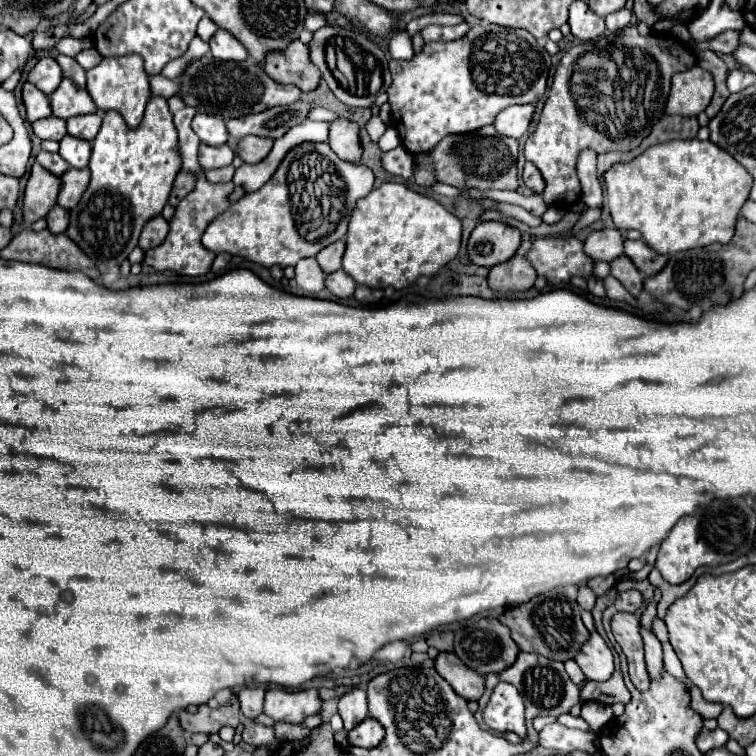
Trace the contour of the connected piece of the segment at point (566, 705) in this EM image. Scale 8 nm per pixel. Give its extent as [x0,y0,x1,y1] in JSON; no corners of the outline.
[475,652,579,742]

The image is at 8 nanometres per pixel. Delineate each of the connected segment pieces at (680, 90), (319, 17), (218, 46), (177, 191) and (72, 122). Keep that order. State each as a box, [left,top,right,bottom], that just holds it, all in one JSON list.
[[667,66,713,116],[305,12,327,32],[209,30,249,62],[169,171,197,207],[67,114,101,142]]

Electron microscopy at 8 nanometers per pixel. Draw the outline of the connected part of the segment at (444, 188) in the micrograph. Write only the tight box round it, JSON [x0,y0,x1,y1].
[431,182,461,198]

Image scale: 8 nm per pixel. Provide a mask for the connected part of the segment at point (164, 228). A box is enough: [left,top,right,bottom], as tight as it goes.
[139,216,169,250]

